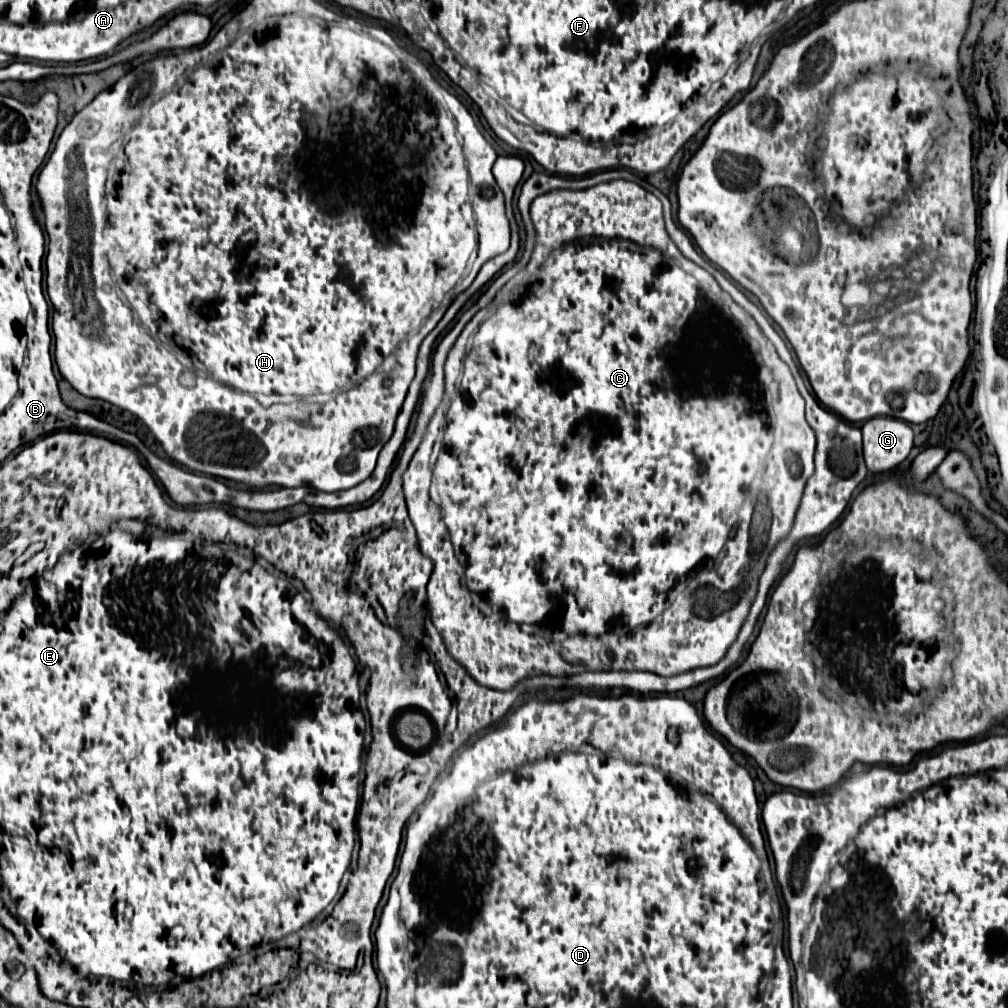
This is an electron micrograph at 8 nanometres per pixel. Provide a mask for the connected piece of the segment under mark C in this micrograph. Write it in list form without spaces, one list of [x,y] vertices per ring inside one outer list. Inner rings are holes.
[[[612,180],[612,182],[604,182],[604,184],[598,184],[598,186],[592,186],[592,188],[586,188],[586,190],[552,190],[552,192],[546,192],[542,196],[538,196],[534,202],[532,202],[532,208],[530,208],[530,216],[532,216],[532,222],[534,222],[534,228],[536,228],[536,246],[534,246],[534,252],[532,252],[532,258],[526,265],[524,270],[521,270],[518,275],[515,275],[510,281],[508,281],[504,287],[497,293],[493,301],[482,310],[478,311],[475,316],[467,323],[460,336],[456,340],[454,346],[450,350],[445,366],[445,387],[448,392],[448,380],[446,376],[456,376],[462,380],[460,382],[460,388],[456,390],[456,398],[452,398],[452,402],[446,402],[446,426],[444,426],[444,434],[442,434],[442,442],[444,442],[444,450],[438,454],[436,458],[436,464],[432,464],[430,456],[432,456],[432,448],[436,444],[436,438],[438,434],[436,432],[428,432],[428,427],[424,436],[426,436],[426,442],[421,442],[417,451],[415,452],[412,460],[410,461],[410,468],[406,470],[404,474],[404,494],[406,494],[406,504],[408,504],[408,512],[410,512],[410,520],[418,532],[418,542],[420,542],[420,550],[432,558],[434,562],[434,572],[430,576],[430,582],[428,582],[428,600],[430,600],[430,608],[432,608],[432,622],[434,626],[438,628],[438,632],[442,634],[444,638],[444,644],[448,648],[448,652],[454,656],[456,662],[460,662],[468,674],[480,682],[482,686],[488,686],[488,688],[494,688],[494,690],[512,690],[516,684],[520,684],[524,678],[530,678],[530,676],[540,676],[540,674],[548,674],[548,676],[558,676],[558,678],[564,678],[564,676],[574,676],[574,674],[582,674],[582,672],[600,672],[600,670],[642,670],[642,672],[654,672],[658,676],[674,676],[674,674],[680,674],[680,672],[688,672],[688,670],[694,670],[694,668],[702,668],[702,666],[712,666],[716,664],[728,650],[728,644],[732,644],[736,640],[736,634],[750,610],[750,602],[756,594],[756,586],[758,586],[758,578],[764,570],[764,564],[766,564],[766,556],[772,552],[772,548],[778,544],[780,538],[784,538],[784,534],[788,534],[790,526],[792,526],[792,518],[798,510],[798,504],[800,504],[800,498],[802,498],[802,492],[804,492],[804,482],[808,480],[808,476],[812,476],[812,470],[814,470],[814,454],[800,454],[800,450],[796,450],[796,446],[800,446],[800,440],[808,442],[808,446],[816,446],[816,438],[812,438],[812,428],[808,426],[806,418],[804,418],[804,398],[800,396],[800,392],[797,390],[795,380],[789,367],[779,358],[772,344],[764,336],[760,328],[756,326],[756,322],[752,322],[752,318],[748,318],[748,314],[744,314],[744,310],[740,310],[740,306],[736,306],[728,294],[724,294],[718,286],[716,286],[716,280],[706,272],[702,270],[700,266],[694,264],[694,262],[685,258],[677,246],[672,242],[668,236],[668,232],[664,230],[664,218],[662,218],[662,204],[660,200],[650,194],[648,190],[644,190],[642,186],[638,186],[636,182],[628,182],[628,180]],[[535,256],[536,258],[542,258],[542,256],[548,256],[546,262],[538,268],[538,272],[535,272]],[[754,360],[756,363],[756,370],[758,370],[758,381],[762,385],[765,399],[765,412],[767,415],[767,423],[764,422],[764,410],[762,410],[762,390],[760,390],[760,384],[752,378],[756,376],[756,370],[752,368],[754,366]],[[764,502],[768,506],[770,512],[754,512],[756,503]],[[624,532],[630,532],[632,536],[632,544],[622,542],[620,544],[620,536]],[[690,578],[696,578],[698,580],[698,588],[690,594],[690,600],[692,600],[692,612],[688,616],[664,616],[664,620],[660,624],[652,624],[656,620],[656,616],[660,616],[660,610],[664,610],[666,606],[666,598],[672,590],[684,590],[688,580]],[[604,634],[624,634],[624,636],[630,636],[624,640],[624,650],[612,650],[612,646],[608,646],[608,638],[604,638]]]

